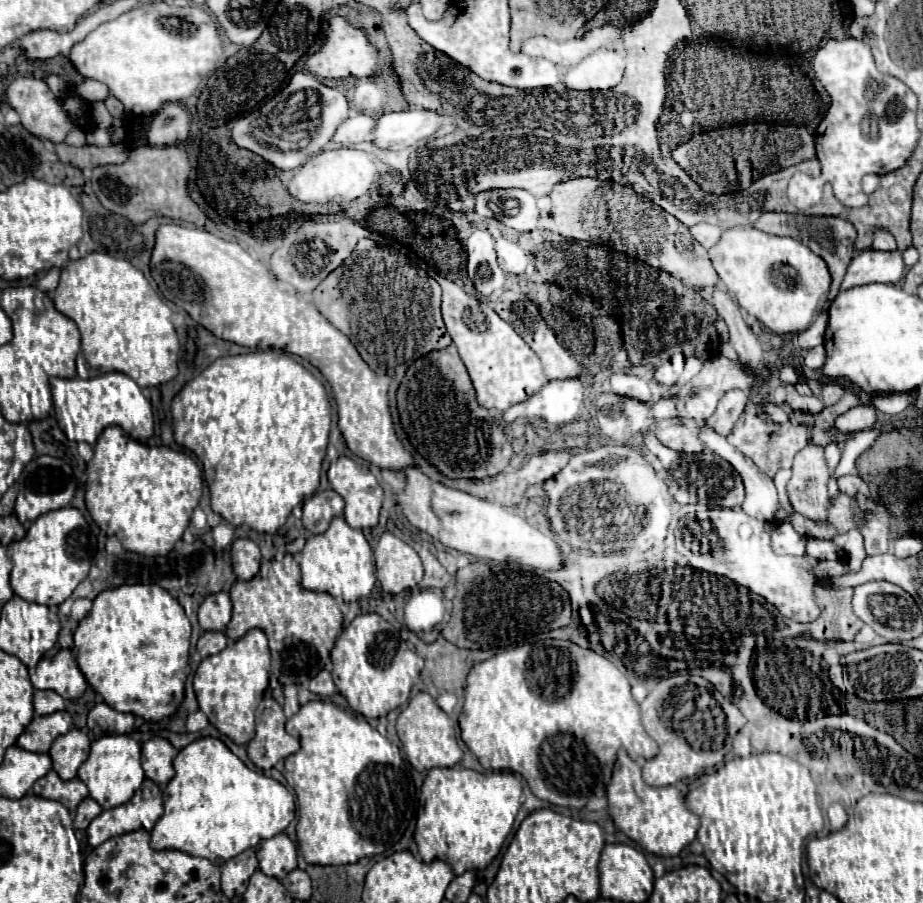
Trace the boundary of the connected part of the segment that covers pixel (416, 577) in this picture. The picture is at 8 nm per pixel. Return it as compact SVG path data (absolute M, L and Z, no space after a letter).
M383 533L373 553L377 579L381 581L385 593L397 595L405 589L415 589L423 579L423 565L419 555L411 545L393 533Z

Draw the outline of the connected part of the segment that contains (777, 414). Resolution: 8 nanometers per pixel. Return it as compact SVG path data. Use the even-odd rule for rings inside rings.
M764 402L761 405L762 411L770 417L775 423L784 423L789 420L789 416L787 411L785 411L785 407L775 405L771 402Z

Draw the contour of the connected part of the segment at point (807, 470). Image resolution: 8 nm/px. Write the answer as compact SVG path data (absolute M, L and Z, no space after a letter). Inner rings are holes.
M807 443L793 463L793 477L787 485L787 495L793 509L813 521L823 521L827 517L829 481L831 469L825 463L823 447Z

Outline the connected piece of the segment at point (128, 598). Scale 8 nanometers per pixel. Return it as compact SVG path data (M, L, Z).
M119 585L105 589L93 599L93 609L79 621L75 631L77 663L89 685L103 697L107 705L117 711L139 715L147 721L161 721L177 711L185 697L185 677L189 661L191 625L179 605L159 585Z

